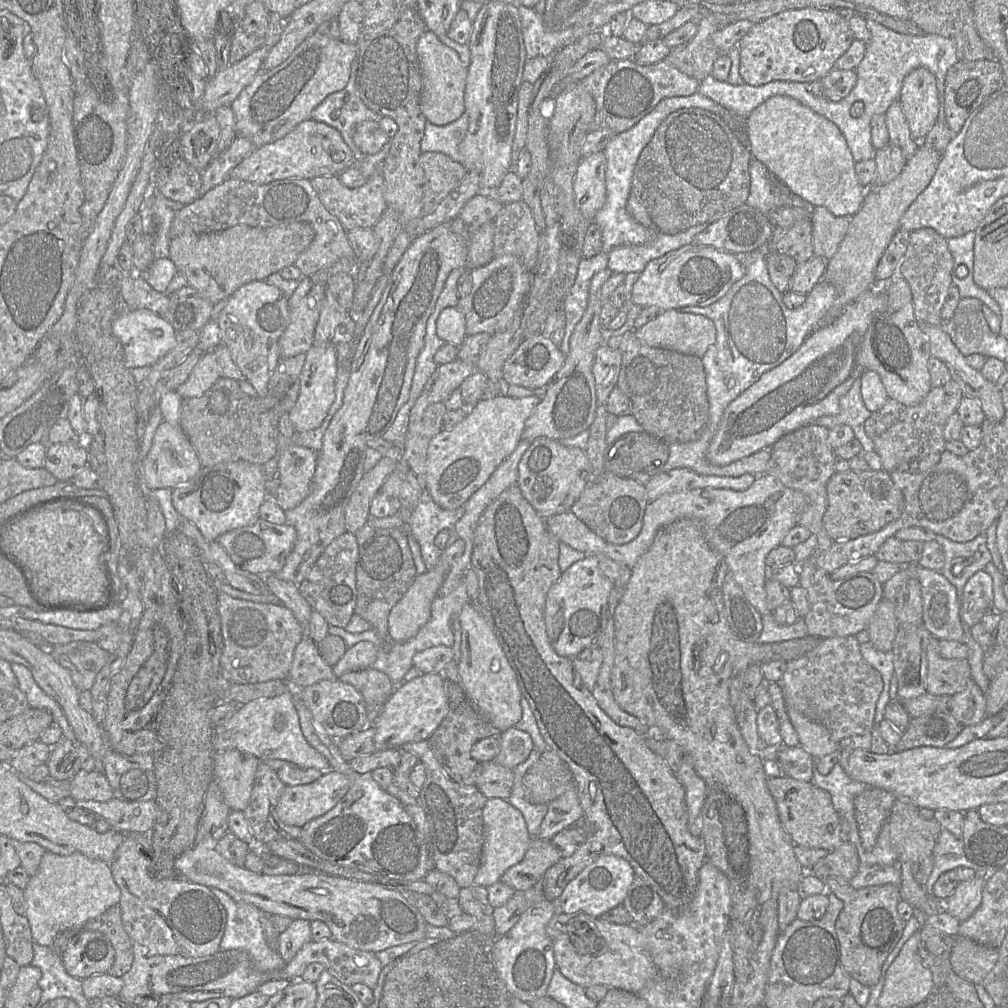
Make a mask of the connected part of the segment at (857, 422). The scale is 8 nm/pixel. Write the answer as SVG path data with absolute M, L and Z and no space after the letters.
M861 376L858 377L850 390L840 398L840 412L834 416L821 416L813 423L826 427L829 430L834 426L850 426L861 445L862 449L873 451L874 443L867 436L864 428L865 421L872 415L862 399Z

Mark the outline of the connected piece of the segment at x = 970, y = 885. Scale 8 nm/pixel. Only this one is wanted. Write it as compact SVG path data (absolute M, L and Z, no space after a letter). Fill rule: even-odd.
M977 874L970 880L958 882L954 892L943 902L944 910L960 922L971 917L982 902L985 878Z

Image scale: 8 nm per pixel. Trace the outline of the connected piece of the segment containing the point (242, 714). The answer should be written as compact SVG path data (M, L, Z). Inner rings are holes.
M290 691L275 697L258 698L240 705L231 719L214 728L213 748L216 752L236 749L259 760L284 760L301 768L316 768L320 771L330 769L326 758L305 739L294 704L294 696ZM277 716L282 716L285 720L282 729L275 727Z

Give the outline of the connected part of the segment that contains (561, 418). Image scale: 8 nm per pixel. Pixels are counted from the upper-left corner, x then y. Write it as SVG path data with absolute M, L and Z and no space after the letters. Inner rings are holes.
M606 268L593 276L587 308L570 337L569 353L566 355L562 368L541 392L540 403L526 420L522 433L523 440L533 442L539 437L547 437L560 441L577 436L589 429L593 423L596 417L597 397L592 366L596 350L602 345L600 314L604 302L600 298L600 289L612 274L613 272Z

